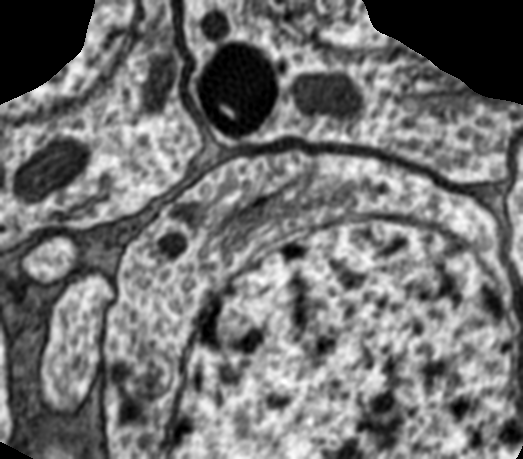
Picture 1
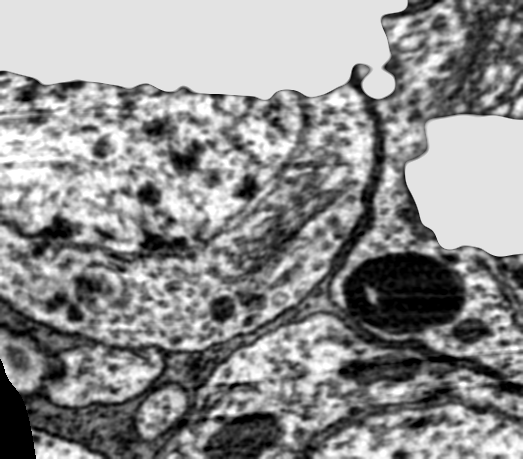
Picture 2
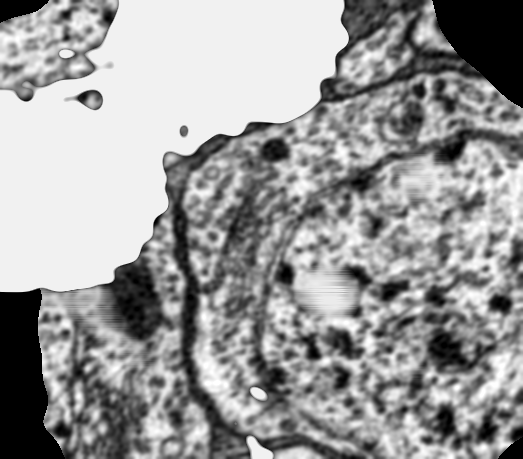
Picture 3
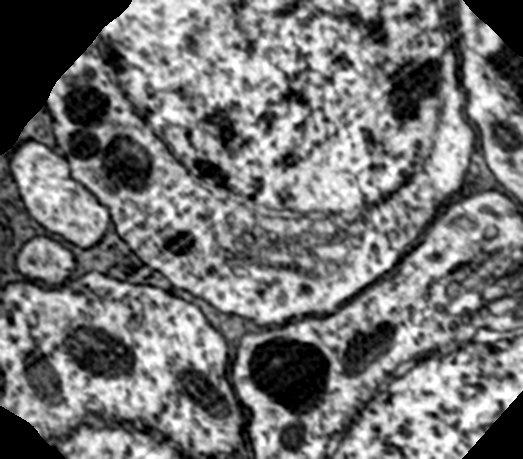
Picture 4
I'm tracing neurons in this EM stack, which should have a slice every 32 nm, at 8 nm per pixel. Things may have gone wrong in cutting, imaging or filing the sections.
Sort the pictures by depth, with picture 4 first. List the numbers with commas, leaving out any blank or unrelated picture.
4, 1, 2, 3

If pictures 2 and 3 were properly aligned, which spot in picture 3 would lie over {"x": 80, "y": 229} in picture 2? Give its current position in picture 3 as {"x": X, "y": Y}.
{"x": 434, "y": 160}

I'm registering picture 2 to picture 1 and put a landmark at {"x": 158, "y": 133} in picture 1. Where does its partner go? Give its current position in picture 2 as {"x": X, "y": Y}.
{"x": 316, "y": 360}

